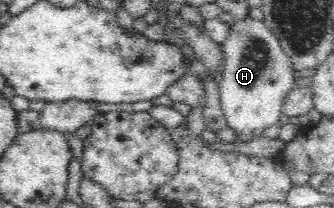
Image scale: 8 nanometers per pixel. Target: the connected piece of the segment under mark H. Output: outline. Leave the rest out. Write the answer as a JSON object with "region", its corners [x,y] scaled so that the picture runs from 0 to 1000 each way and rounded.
{"region":[[[743,82],[710,96],[686,130],[686,168],[668,207],[674,313],[653,385],[662,524],[677,567],[680,611],[719,649],[719,688],[754,678],[796,611],[835,591],[847,534],[847,495],[874,423],[886,418],[880,341],[865,264],[850,255],[838,192],[796,130],[787,101]]]}

